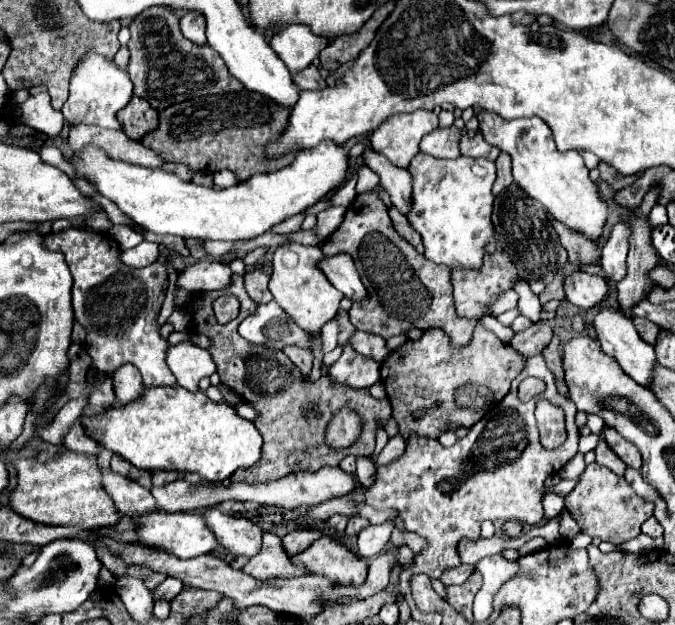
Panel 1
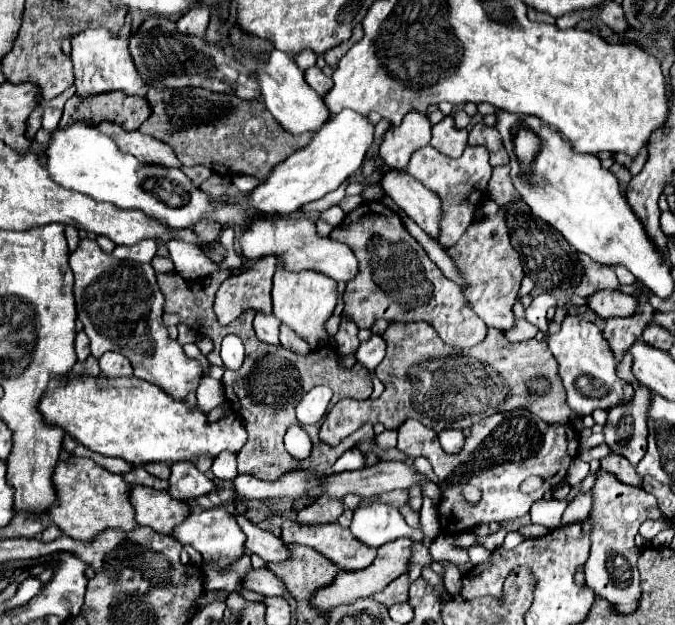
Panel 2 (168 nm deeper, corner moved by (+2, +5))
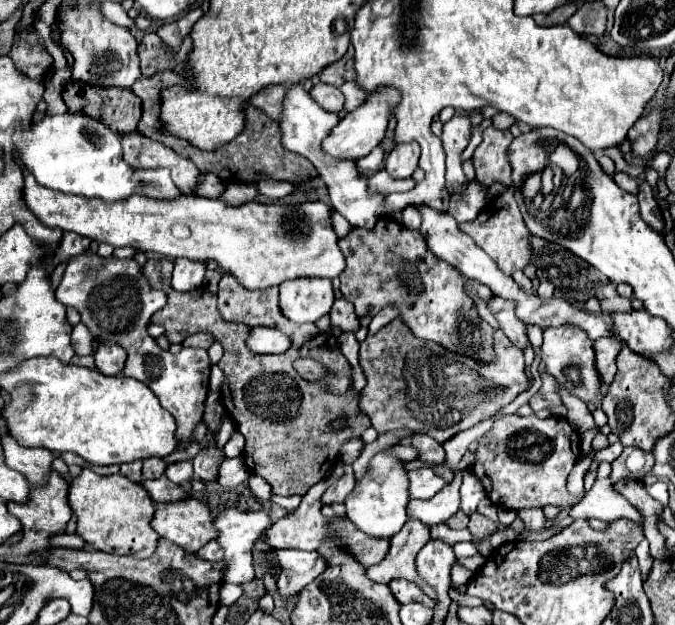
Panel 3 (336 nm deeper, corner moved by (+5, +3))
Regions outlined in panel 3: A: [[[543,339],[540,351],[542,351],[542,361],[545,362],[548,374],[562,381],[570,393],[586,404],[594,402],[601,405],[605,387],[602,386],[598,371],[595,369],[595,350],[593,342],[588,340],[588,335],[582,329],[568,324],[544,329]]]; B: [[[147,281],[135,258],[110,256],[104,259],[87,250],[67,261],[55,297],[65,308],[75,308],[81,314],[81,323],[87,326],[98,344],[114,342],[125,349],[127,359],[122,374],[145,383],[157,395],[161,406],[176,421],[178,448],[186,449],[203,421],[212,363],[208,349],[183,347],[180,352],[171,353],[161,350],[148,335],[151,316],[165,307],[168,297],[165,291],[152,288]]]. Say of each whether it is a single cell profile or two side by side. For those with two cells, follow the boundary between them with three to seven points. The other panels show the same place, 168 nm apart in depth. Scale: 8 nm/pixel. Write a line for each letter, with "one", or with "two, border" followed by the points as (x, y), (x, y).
A: one
B: one

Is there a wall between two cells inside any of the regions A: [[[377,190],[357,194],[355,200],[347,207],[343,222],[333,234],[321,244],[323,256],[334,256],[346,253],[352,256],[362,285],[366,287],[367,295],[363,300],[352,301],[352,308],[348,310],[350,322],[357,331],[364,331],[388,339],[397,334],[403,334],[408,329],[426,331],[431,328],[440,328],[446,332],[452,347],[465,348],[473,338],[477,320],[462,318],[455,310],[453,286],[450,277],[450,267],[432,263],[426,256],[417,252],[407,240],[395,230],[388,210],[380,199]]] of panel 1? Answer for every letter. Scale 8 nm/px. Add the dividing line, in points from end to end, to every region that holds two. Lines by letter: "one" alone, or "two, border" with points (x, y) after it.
A: one

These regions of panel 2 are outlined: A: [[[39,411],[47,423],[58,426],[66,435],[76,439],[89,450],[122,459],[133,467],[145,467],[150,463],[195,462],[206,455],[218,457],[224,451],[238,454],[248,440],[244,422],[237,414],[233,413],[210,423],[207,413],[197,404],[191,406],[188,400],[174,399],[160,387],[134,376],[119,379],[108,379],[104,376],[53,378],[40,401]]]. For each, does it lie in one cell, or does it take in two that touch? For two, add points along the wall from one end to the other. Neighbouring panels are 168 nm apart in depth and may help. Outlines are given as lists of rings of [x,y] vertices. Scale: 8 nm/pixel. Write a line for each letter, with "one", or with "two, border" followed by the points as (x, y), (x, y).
A: one

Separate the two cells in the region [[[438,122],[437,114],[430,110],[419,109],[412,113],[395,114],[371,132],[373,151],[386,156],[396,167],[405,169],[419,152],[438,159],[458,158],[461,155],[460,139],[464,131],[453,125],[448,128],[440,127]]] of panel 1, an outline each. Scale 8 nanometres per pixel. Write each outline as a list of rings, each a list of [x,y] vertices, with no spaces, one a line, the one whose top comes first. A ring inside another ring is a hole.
[[[419,109],[412,113],[395,114],[395,116],[380,123],[380,126],[371,132],[373,151],[386,156],[396,167],[407,169],[412,158],[421,152],[419,146],[422,138],[437,128],[438,122],[437,114],[430,110]]]
[[[437,126],[421,140],[420,151],[438,159],[456,159],[461,155],[460,139],[464,131],[456,126]]]

